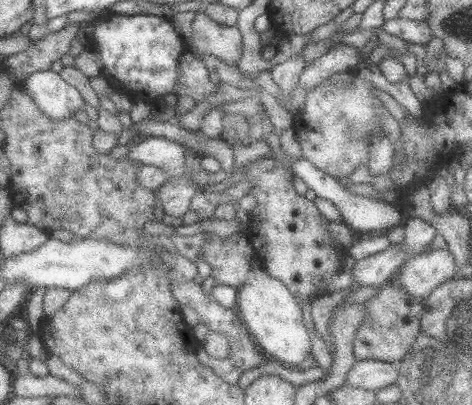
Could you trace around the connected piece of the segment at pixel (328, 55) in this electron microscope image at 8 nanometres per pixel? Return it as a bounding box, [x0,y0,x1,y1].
[299,44,360,94]

